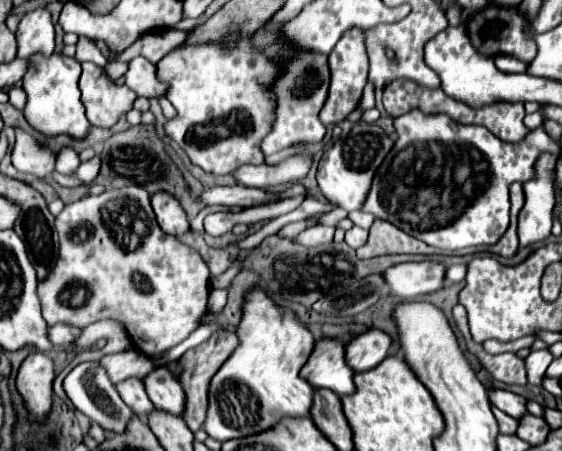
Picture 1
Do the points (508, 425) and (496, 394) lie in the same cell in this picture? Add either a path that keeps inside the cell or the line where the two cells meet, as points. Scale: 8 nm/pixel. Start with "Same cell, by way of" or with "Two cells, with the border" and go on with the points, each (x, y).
Two cells, with the border (492, 406), (498, 407), (501, 411), (507, 413), (507, 415), (510, 415), (511, 417), (514, 417), (515, 419), (519, 420)

